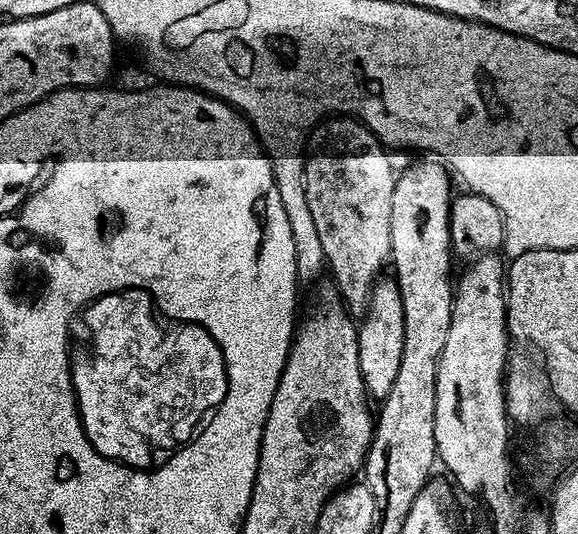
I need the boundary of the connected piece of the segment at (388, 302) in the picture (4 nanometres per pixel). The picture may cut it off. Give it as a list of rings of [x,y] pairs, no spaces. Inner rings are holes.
[[[381,277],[368,294],[364,324],[358,327],[360,348],[358,361],[362,369],[364,390],[373,400],[383,401],[390,389],[394,389],[394,377],[398,377],[398,365],[402,365],[402,345],[404,344],[404,314],[402,297],[395,278]]]

